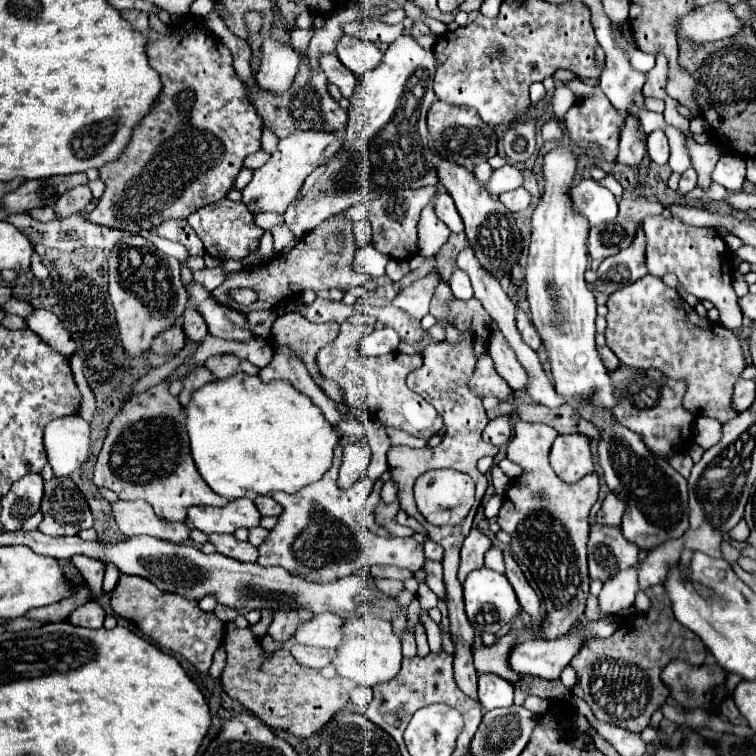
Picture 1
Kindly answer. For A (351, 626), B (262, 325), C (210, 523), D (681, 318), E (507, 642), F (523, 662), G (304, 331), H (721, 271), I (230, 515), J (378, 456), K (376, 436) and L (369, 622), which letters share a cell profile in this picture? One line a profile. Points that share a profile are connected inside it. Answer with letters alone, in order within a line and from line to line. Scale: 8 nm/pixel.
A L
B
C I
D
E
F
G
H
J K

